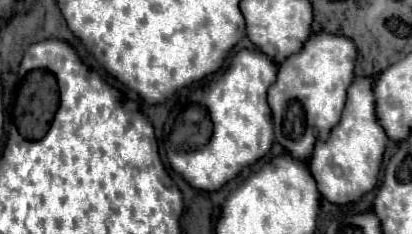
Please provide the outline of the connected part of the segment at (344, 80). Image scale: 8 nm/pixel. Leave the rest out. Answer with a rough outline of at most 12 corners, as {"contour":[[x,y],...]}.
{"contour":[[312,35],[268,89],[274,139],[308,161],[354,81],[350,39]]}

